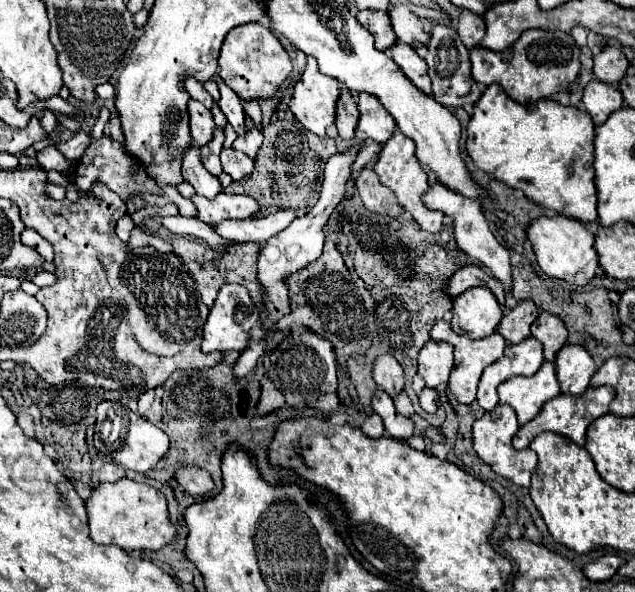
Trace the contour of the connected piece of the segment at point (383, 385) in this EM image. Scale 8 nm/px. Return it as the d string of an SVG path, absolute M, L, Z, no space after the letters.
M383 354L375 360L375 366L373 366L373 378L377 382L377 386L381 390L385 390L391 398L397 398L401 392L403 392L403 386L405 386L405 374L403 374L403 368L401 364L389 356L389 354Z

